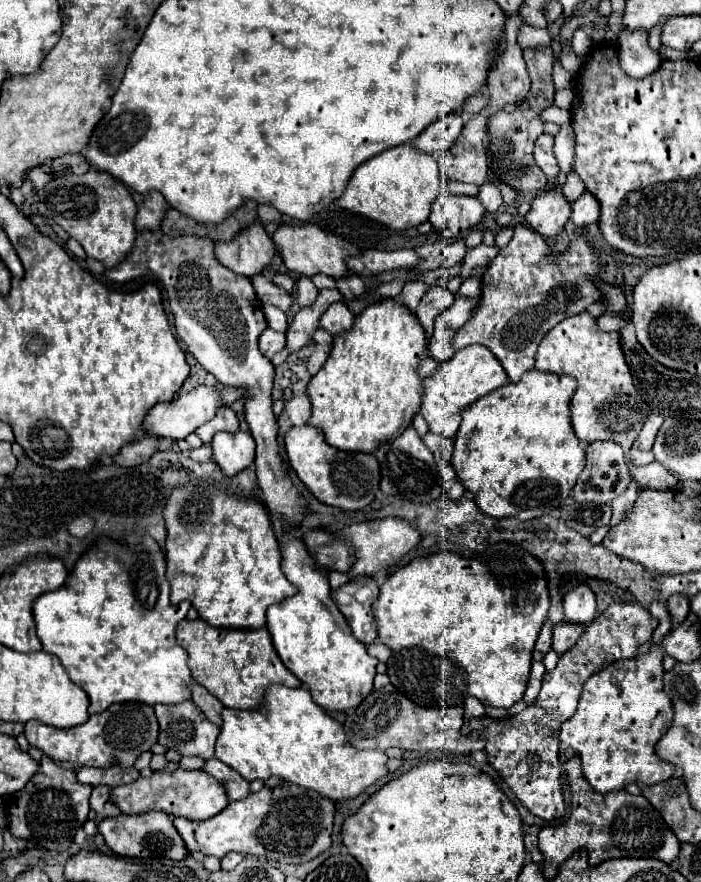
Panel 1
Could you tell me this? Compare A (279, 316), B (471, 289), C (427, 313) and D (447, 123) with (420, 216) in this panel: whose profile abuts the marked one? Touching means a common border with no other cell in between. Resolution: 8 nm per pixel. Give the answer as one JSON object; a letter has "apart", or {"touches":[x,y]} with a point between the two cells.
{"A":"apart","B":"apart","C":"apart","D":{"touches":[420,150]}}

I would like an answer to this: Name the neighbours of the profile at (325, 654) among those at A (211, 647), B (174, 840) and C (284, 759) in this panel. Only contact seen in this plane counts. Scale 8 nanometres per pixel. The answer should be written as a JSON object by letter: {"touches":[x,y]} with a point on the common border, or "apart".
{"A":{"touches":[280,657]},"B":"apart","C":{"touches":[313,699]}}

